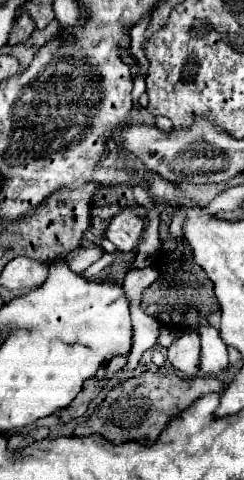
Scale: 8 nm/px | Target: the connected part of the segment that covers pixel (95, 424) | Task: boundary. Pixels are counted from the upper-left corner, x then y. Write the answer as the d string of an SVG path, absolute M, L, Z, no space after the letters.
M174 372L166 374L142 374L124 382L118 382L104 398L104 402L96 408L92 416L84 424L80 424L74 432L74 436L90 436L90 434L102 434L114 444L136 440L140 444L154 444L154 440L160 436L160 432L166 428L166 424L176 418L182 410L186 410L192 402L196 402L200 396L208 392L220 392L224 388L224 382L220 378L180 378Z

